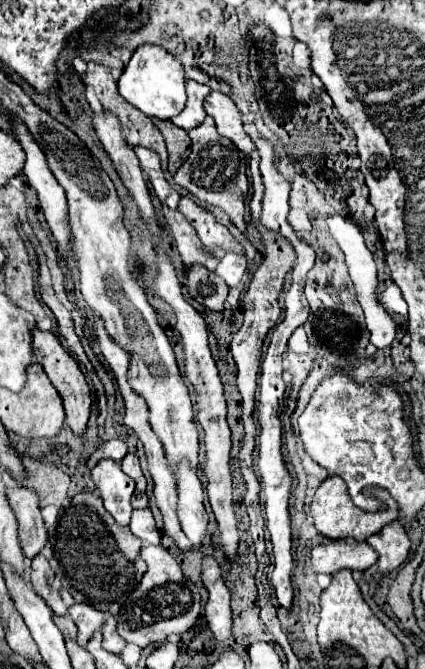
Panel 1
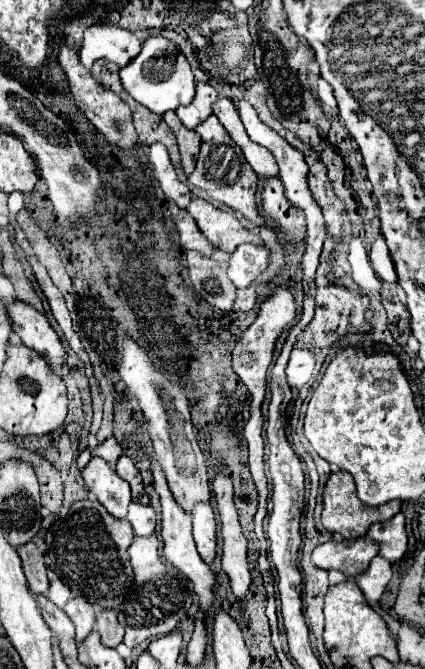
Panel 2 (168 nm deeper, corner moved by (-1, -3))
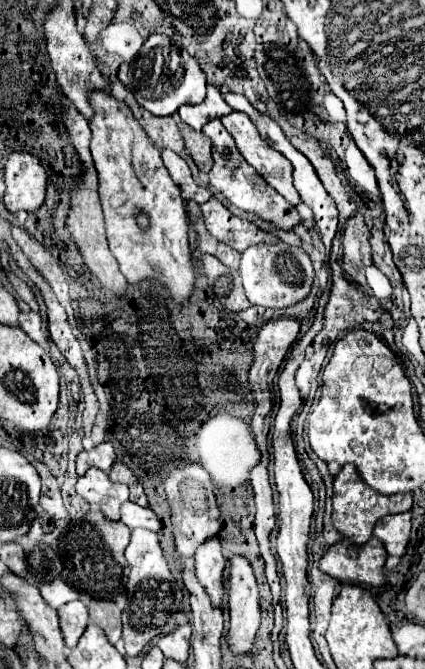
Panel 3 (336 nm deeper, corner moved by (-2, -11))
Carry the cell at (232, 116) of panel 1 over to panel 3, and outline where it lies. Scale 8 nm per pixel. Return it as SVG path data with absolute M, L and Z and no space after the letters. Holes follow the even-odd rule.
M233 111L225 117L221 117L221 123L227 127L227 131L233 135L237 149L247 159L249 165L255 167L255 171L273 187L277 189L291 205L299 205L301 199L293 187L291 181L291 163L279 153L273 151L253 127L251 119L245 117L239 111Z

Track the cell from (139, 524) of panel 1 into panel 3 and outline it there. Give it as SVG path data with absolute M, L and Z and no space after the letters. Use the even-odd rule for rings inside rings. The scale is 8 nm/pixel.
M127 501L121 507L121 521L129 527L129 529L149 529L149 531L159 531L161 523L157 519L157 515L151 509L139 507L137 503Z

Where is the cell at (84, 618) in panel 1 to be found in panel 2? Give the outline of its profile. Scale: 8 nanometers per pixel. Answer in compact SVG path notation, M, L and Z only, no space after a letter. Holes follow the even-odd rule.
M74 597L64 605L64 611L72 619L76 627L76 643L80 643L94 627L94 621L96 621L94 607L84 597Z

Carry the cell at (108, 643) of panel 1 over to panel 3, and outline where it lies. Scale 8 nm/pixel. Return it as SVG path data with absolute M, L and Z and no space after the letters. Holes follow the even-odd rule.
M93 601L89 605L91 623L101 627L111 645L121 639L121 609L113 601Z

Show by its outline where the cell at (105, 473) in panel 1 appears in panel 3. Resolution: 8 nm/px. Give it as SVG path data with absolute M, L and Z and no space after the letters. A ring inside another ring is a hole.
M89 469L77 481L77 493L91 505L99 505L103 515L111 521L121 519L121 505L129 499L129 487L113 483L101 469Z

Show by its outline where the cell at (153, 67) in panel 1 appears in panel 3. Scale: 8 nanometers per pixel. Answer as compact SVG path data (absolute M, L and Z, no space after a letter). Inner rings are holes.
M151 35L137 57L119 67L119 81L131 89L141 107L157 117L173 115L181 105L197 105L205 99L205 75L197 59L165 35Z

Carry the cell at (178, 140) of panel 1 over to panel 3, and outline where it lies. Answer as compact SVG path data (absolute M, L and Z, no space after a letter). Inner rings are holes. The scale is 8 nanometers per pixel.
M181 119L177 121L177 125L179 125L179 131L181 131L183 139L185 139L185 147L187 147L189 155L191 155L191 159L195 161L197 169L203 171L203 173L209 173L211 171L211 165L213 165L209 137L205 137L201 131L193 131Z

